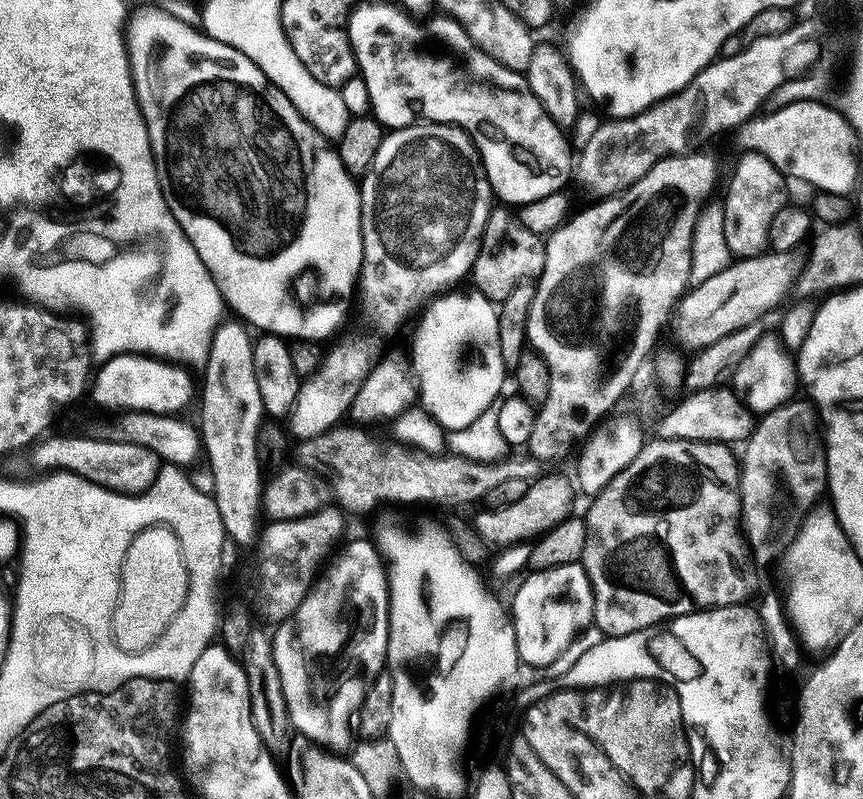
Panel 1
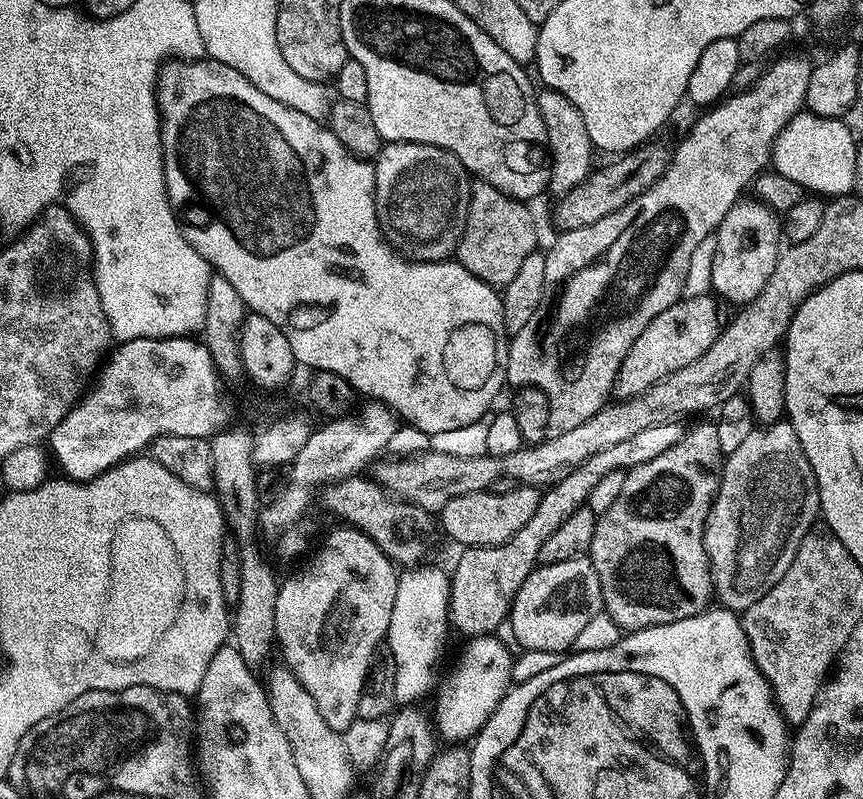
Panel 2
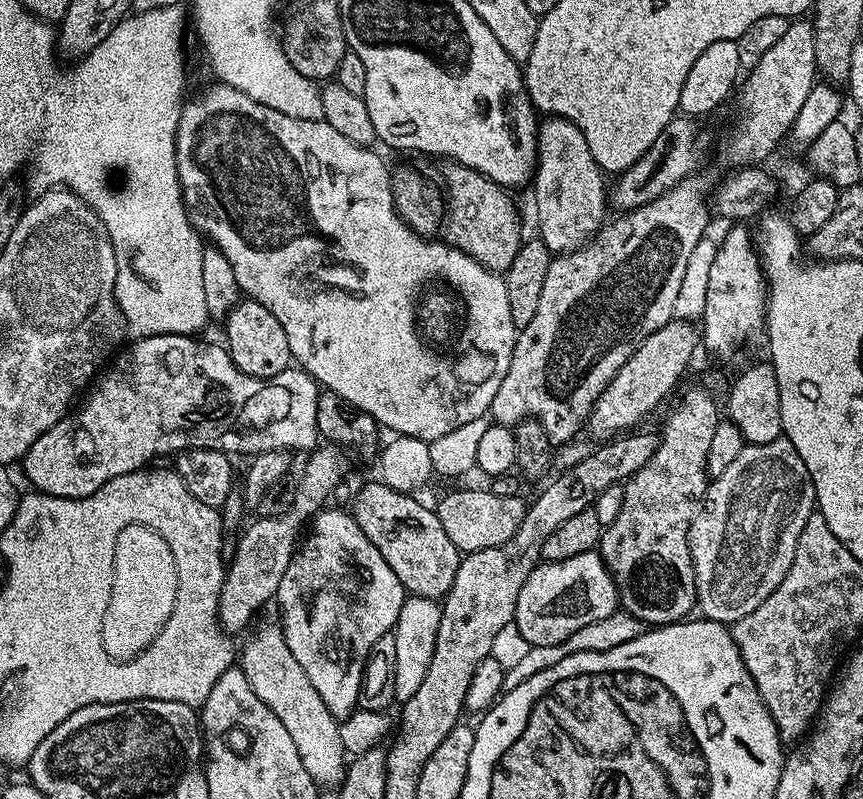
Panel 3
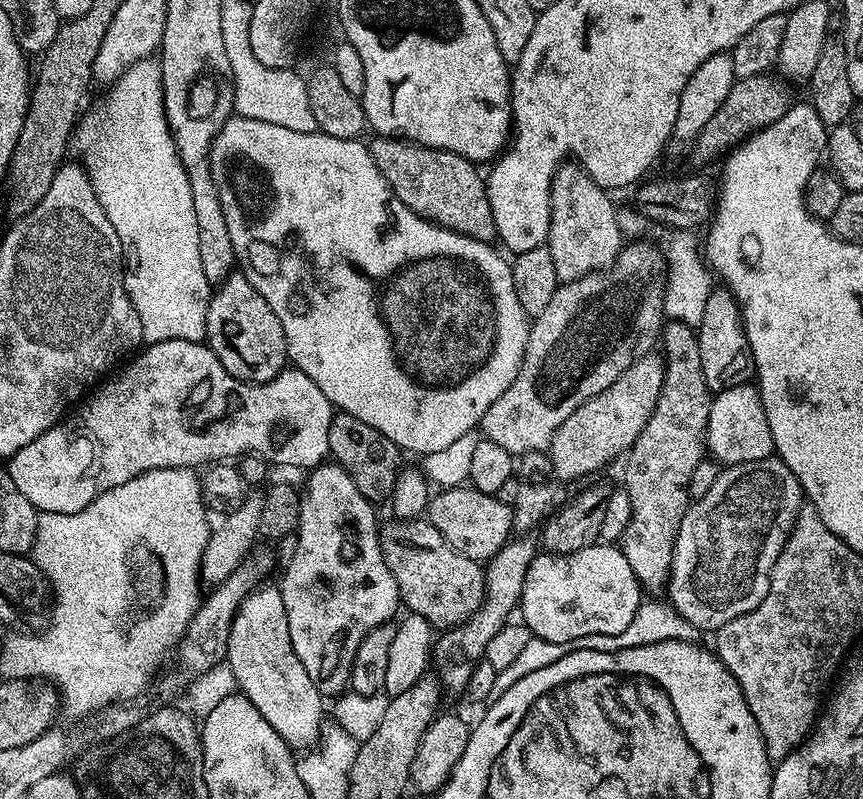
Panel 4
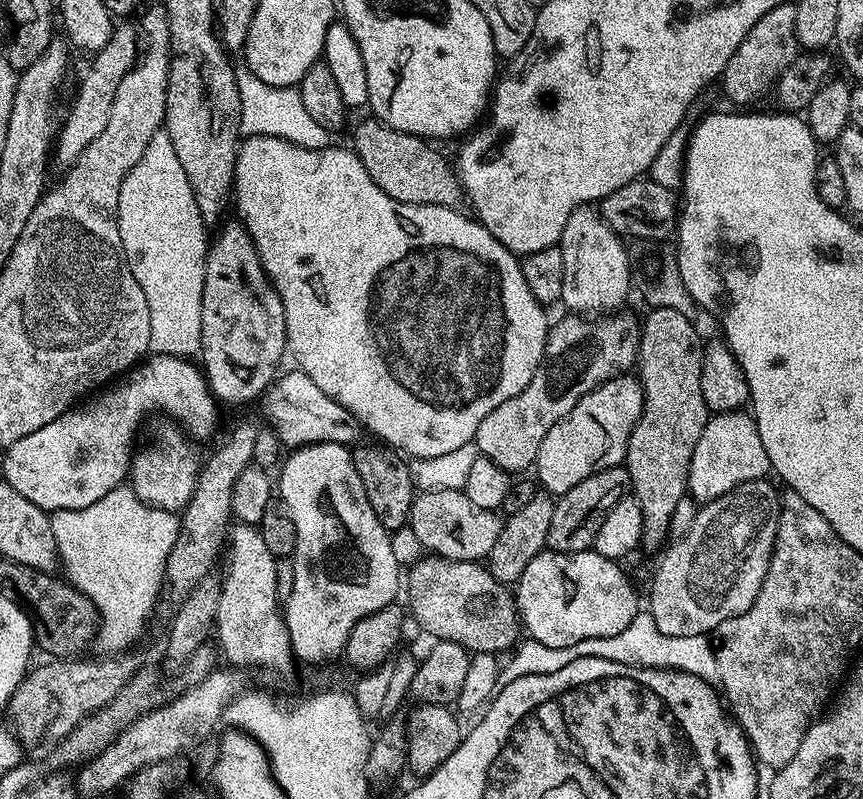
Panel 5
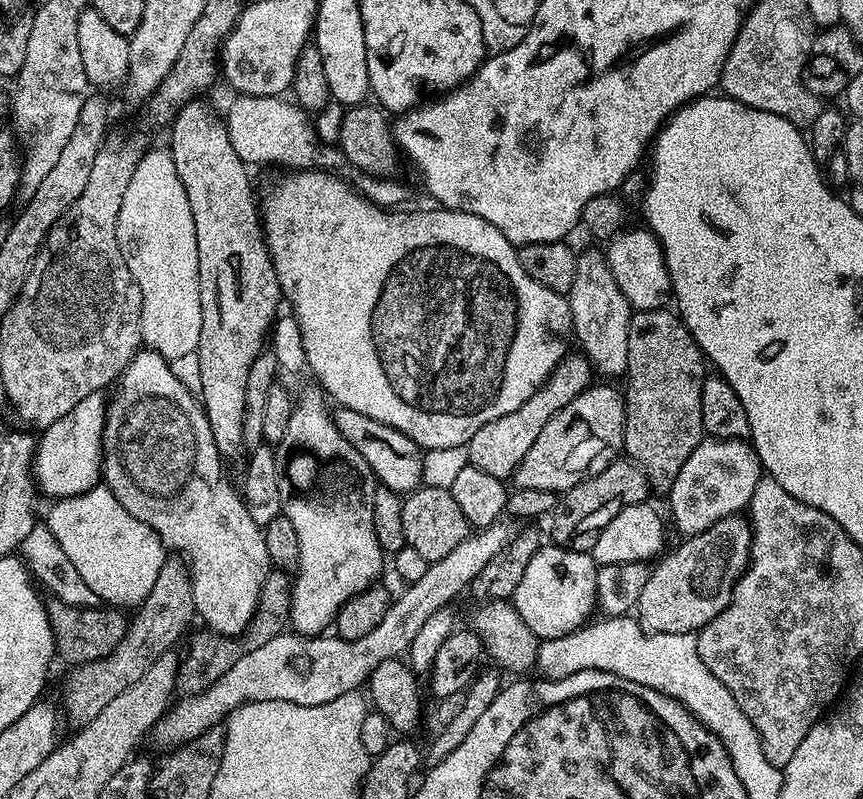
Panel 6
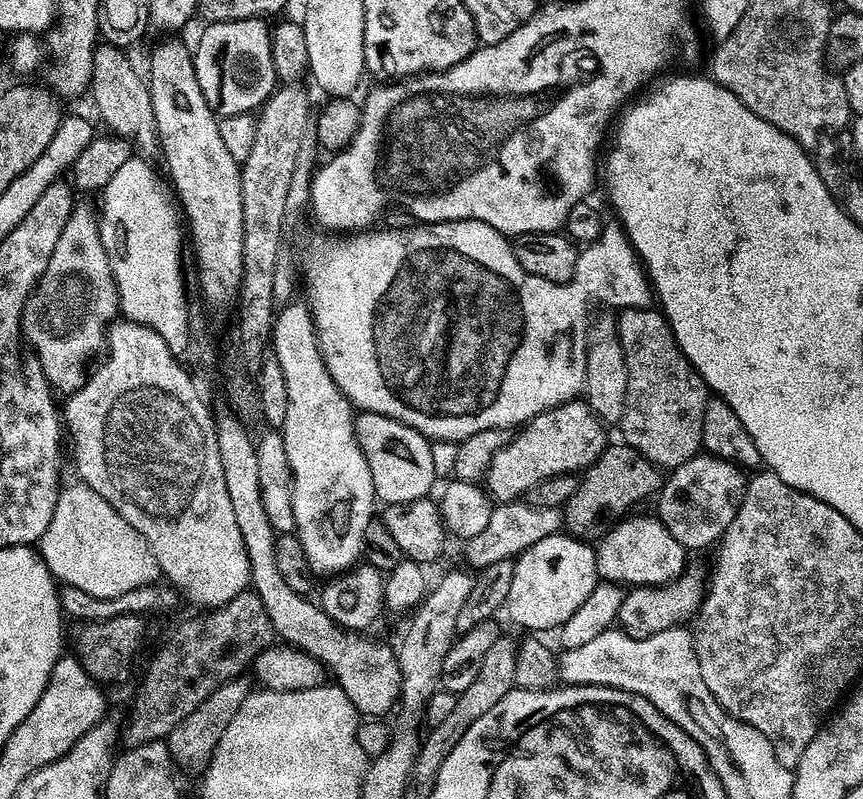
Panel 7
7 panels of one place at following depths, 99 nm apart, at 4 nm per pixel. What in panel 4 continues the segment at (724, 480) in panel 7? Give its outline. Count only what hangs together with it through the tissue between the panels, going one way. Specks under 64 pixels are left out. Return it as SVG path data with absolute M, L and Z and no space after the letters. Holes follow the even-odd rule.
M749 382L730 387L713 397L710 418L707 420L706 448L711 457L724 466L760 461L775 453L773 434L757 385Z

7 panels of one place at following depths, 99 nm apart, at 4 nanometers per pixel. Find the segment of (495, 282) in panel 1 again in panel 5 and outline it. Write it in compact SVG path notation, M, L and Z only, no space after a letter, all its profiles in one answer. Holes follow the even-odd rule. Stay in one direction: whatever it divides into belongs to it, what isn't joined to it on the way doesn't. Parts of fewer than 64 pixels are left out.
M375 118L367 119L357 126L350 144L362 166L366 166L366 174L370 174L370 178L374 178L377 186L386 194L390 194L390 198L403 204L437 204L454 209L459 209L460 203L462 205L465 203L464 187L460 185L460 180L456 177L456 169L450 163L449 157L447 160L442 153L435 152L432 149L435 147L427 139L394 130Z

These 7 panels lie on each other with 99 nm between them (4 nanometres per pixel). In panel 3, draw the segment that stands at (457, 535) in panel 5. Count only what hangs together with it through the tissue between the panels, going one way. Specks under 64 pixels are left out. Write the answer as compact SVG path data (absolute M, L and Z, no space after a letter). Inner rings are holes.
M468 488L465 492L448 492L440 500L440 505L434 508L437 518L442 522L442 530L450 537L450 542L461 554L486 550L490 546L502 546L502 542L510 542L522 526L522 518L526 511L526 500L520 496L503 496L500 492L475 492L474 489Z

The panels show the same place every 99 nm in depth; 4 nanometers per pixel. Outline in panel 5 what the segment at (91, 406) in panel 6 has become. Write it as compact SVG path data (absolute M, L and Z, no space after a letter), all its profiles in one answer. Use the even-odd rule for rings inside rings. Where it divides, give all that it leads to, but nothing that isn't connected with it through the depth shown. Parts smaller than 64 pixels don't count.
M149 355L123 378L97 391L91 399L84 402L89 404L81 403L54 418L54 422L42 426L42 430L34 430L34 434L26 434L26 438L18 438L18 442L7 445L3 483L9 484L15 492L22 494L22 498L34 502L34 506L44 509L49 514L62 510L82 510L86 506L94 506L98 498L106 498L110 490L125 483L126 473L130 468L129 457L115 456L112 447L115 444L126 443L135 434L136 427L144 420L144 412L165 412L166 415L173 416L189 432L187 433L189 437L206 439L215 430L216 423L220 420L221 409L212 394L212 389L208 387L207 376L197 365L195 368L191 363L193 363L191 359L183 356Z

